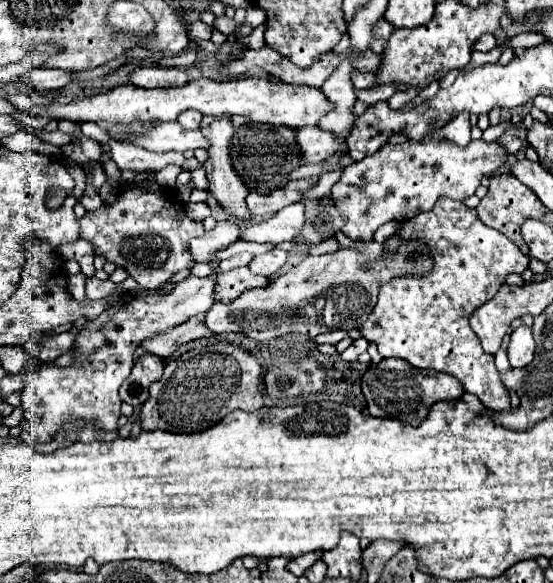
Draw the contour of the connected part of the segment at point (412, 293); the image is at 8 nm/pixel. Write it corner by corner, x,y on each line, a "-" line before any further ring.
449,197
437,199
431,211
419,213
415,219
405,221
399,233
387,239
387,243
389,247
393,247
393,243
399,243
401,239
411,239
411,237
421,237
425,239
425,243
435,247
433,249
435,269
429,275
425,275
425,279
391,279
389,283
381,285
379,301
373,313
359,327
363,331
363,337
367,341
377,343
381,357
401,357
417,369
435,369
435,371
453,375
467,393
477,395
481,403
491,411
511,409
509,391
499,379
499,373
493,363
493,355
483,351
479,337
473,333
469,325
469,319
483,303
487,303
499,291
499,287
505,283
505,277
509,273
525,271
529,263
529,255
523,255
513,241
501,235
501,231
487,227
477,217
475,209
469,209
463,201
453,201

